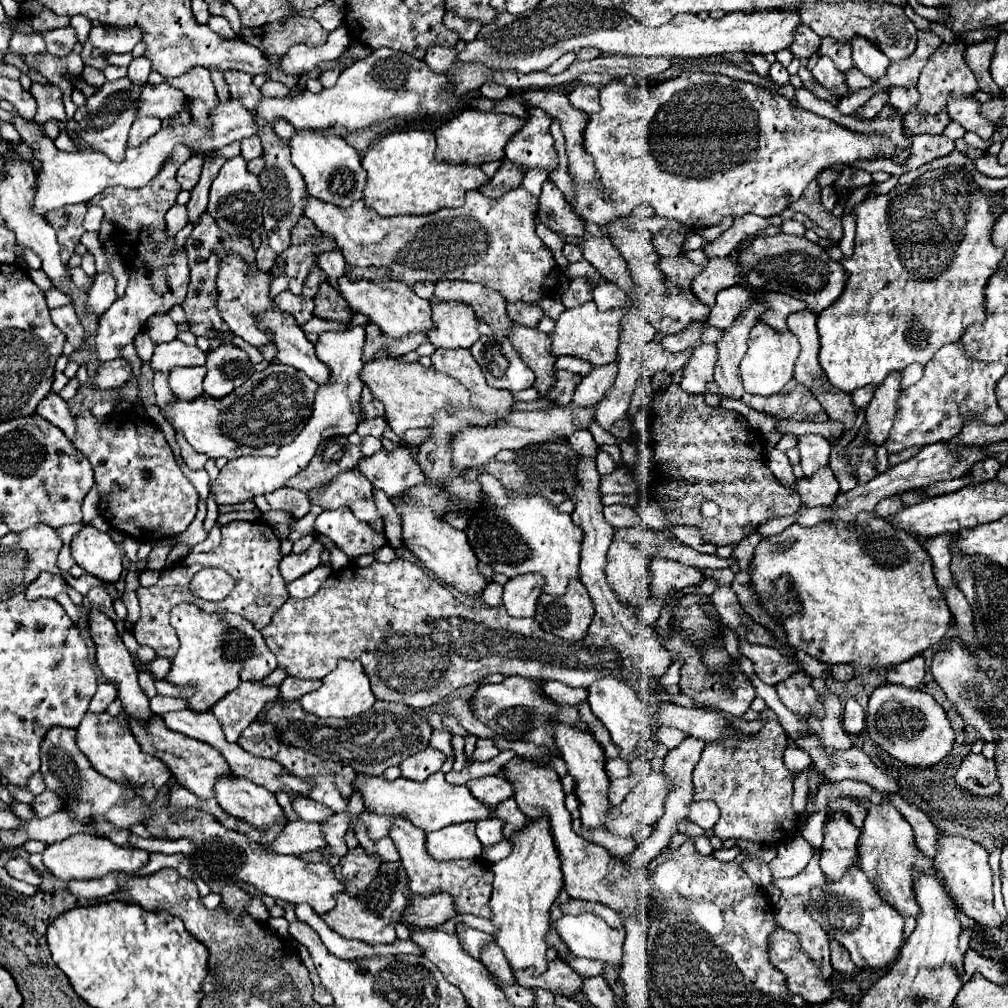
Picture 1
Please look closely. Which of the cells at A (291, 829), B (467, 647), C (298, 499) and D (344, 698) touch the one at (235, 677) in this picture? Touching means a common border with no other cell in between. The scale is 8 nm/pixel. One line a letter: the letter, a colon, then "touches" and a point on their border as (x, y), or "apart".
A: apart
B: touches (269, 649)
C: apart
D: apart

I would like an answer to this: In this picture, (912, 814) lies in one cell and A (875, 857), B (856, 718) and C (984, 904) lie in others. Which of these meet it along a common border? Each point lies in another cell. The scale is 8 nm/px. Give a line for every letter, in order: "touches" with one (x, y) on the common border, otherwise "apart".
A: touches (912, 828)
B: apart
C: touches (937, 845)

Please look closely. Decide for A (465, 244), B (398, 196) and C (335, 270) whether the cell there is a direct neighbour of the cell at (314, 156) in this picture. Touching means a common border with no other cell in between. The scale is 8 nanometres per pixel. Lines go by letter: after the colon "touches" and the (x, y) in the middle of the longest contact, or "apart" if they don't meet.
A: touches (332, 203)
B: touches (365, 176)
C: apart

